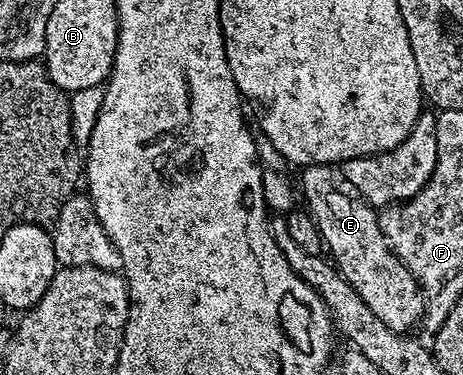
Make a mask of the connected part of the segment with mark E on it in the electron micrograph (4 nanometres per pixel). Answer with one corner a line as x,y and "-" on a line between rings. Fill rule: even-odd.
332,165
307,166
300,173
299,190
305,193
304,205
313,215
324,249
337,271
344,276
347,284
351,284
351,288
355,288
355,292
359,292
359,296
363,296
363,304
367,304
367,308
371,308
371,312
375,312
387,328
412,331
412,326
424,319
425,295
415,275
397,259
387,244
379,228
378,211
348,189
340,190

